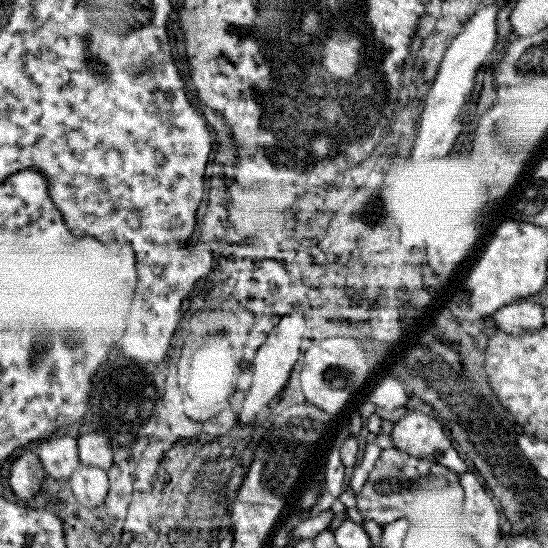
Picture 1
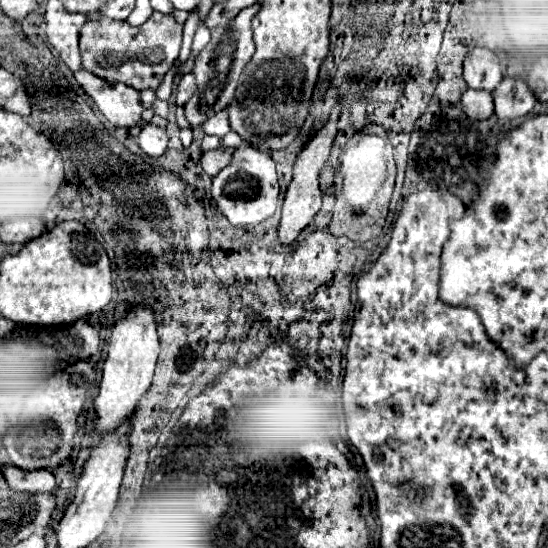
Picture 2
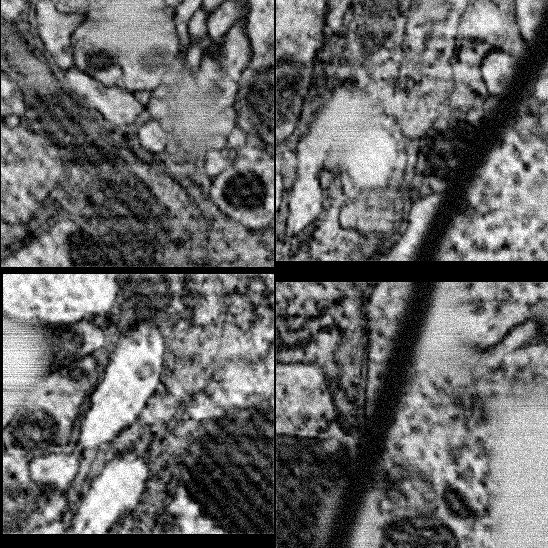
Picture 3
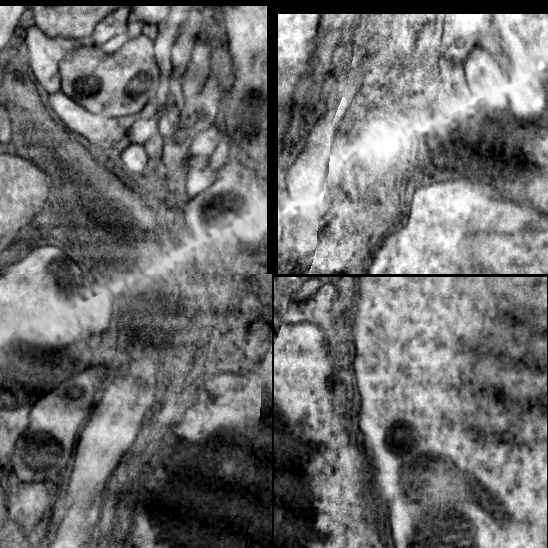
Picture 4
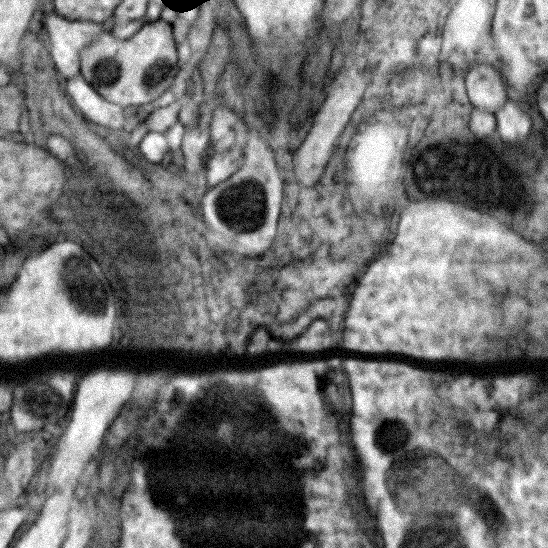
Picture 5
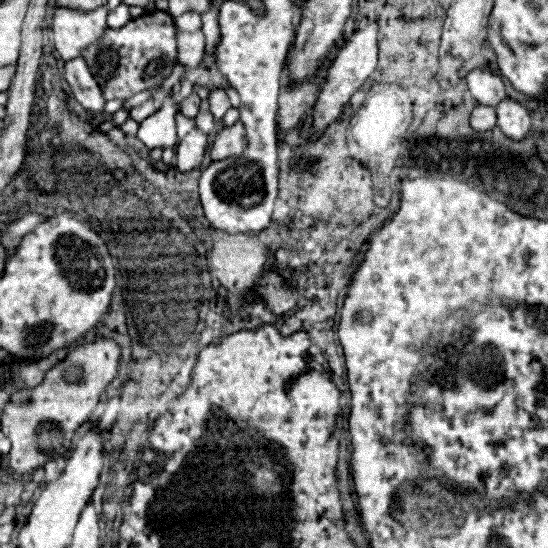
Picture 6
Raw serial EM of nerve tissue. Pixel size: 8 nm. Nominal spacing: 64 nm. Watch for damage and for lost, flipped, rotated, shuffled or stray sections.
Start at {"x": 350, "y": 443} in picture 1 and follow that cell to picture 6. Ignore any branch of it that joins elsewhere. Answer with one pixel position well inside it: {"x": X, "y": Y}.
{"x": 190, "y": 107}

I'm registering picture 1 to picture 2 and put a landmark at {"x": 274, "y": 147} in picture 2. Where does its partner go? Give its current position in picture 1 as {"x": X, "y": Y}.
{"x": 302, "y": 413}

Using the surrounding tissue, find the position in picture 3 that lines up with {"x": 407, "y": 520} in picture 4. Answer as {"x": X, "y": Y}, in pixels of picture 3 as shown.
{"x": 383, "y": 530}

